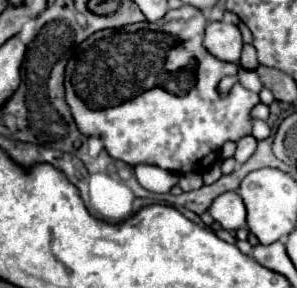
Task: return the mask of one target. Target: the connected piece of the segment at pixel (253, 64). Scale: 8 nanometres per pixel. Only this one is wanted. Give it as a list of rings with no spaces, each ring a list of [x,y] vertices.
[[[245,44],[243,46],[243,54],[241,54],[241,62],[239,62],[243,68],[247,70],[255,70],[259,66],[257,62],[257,50],[253,44]]]

